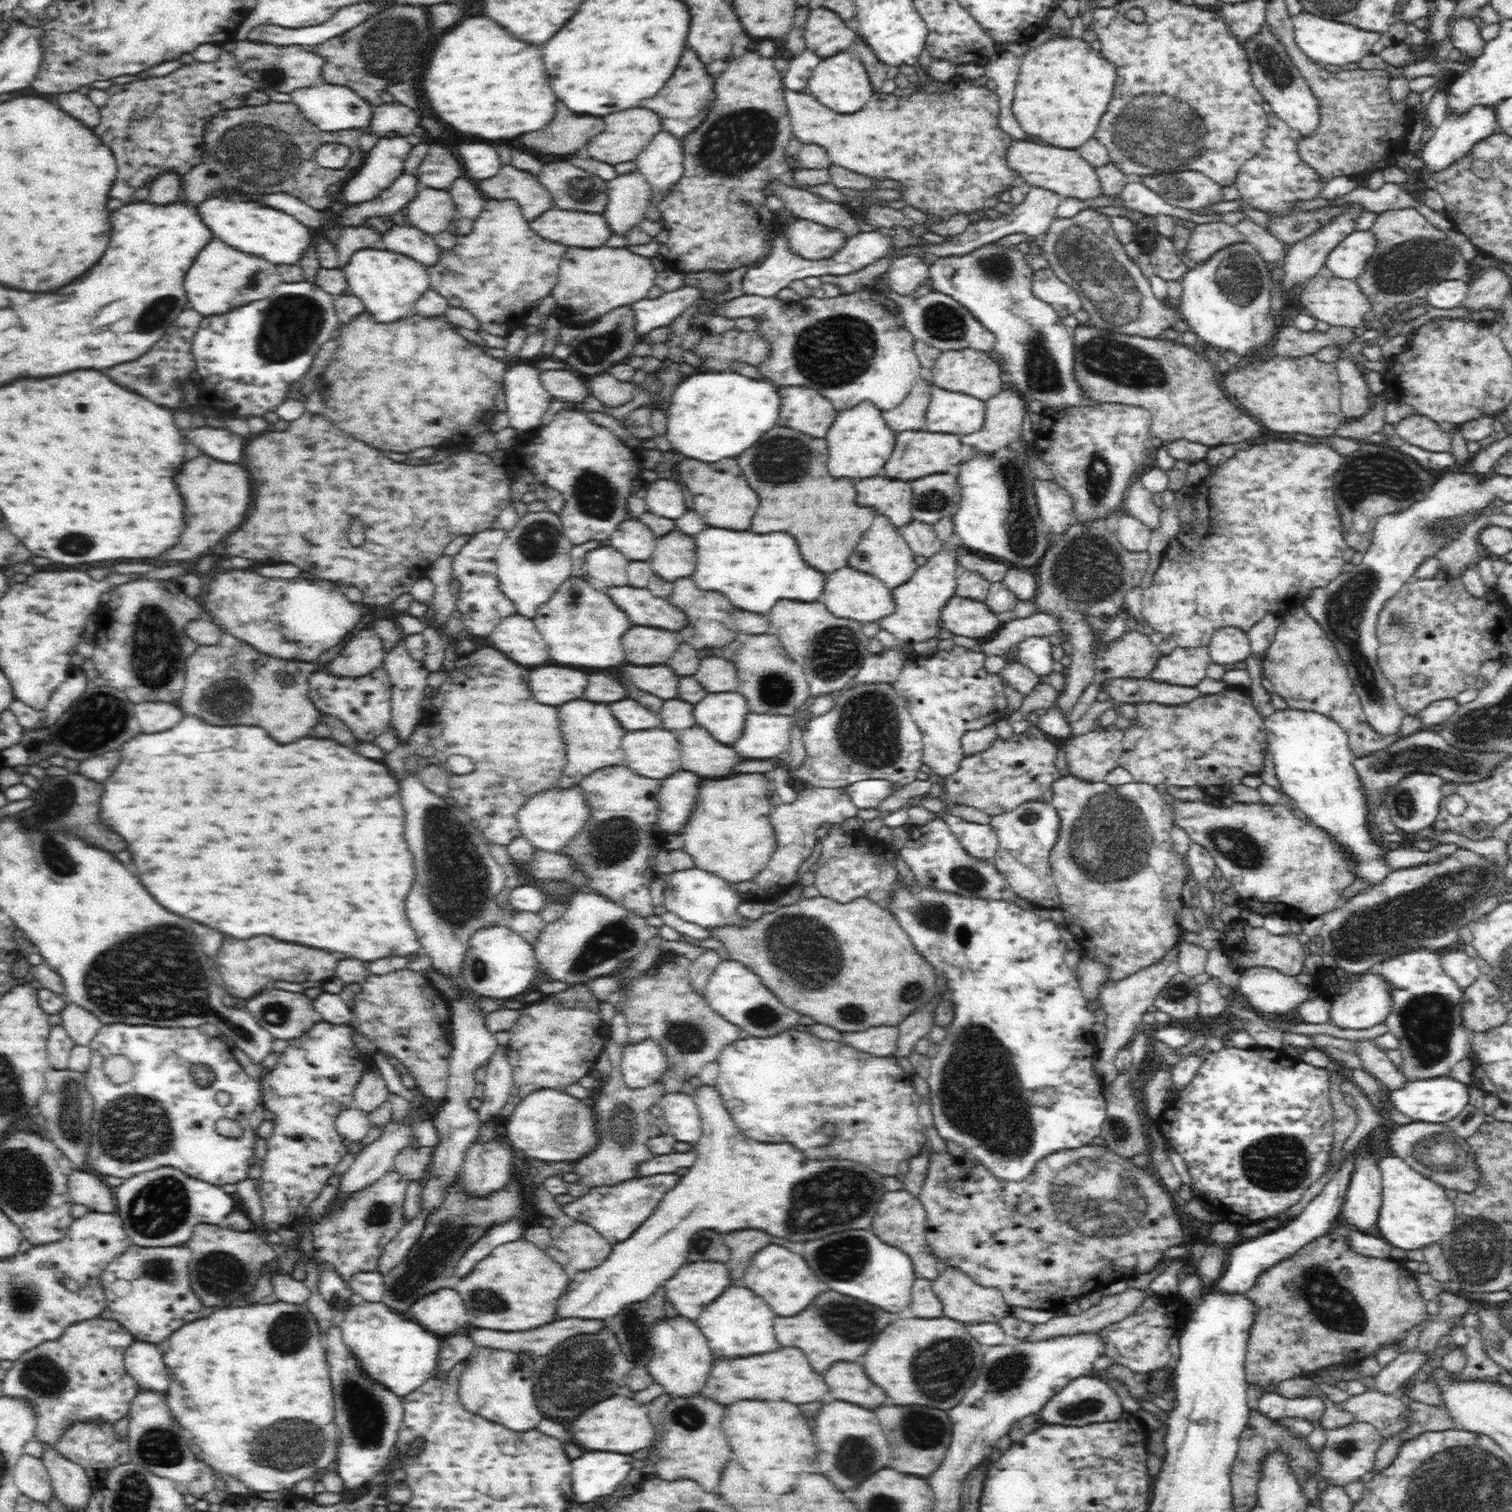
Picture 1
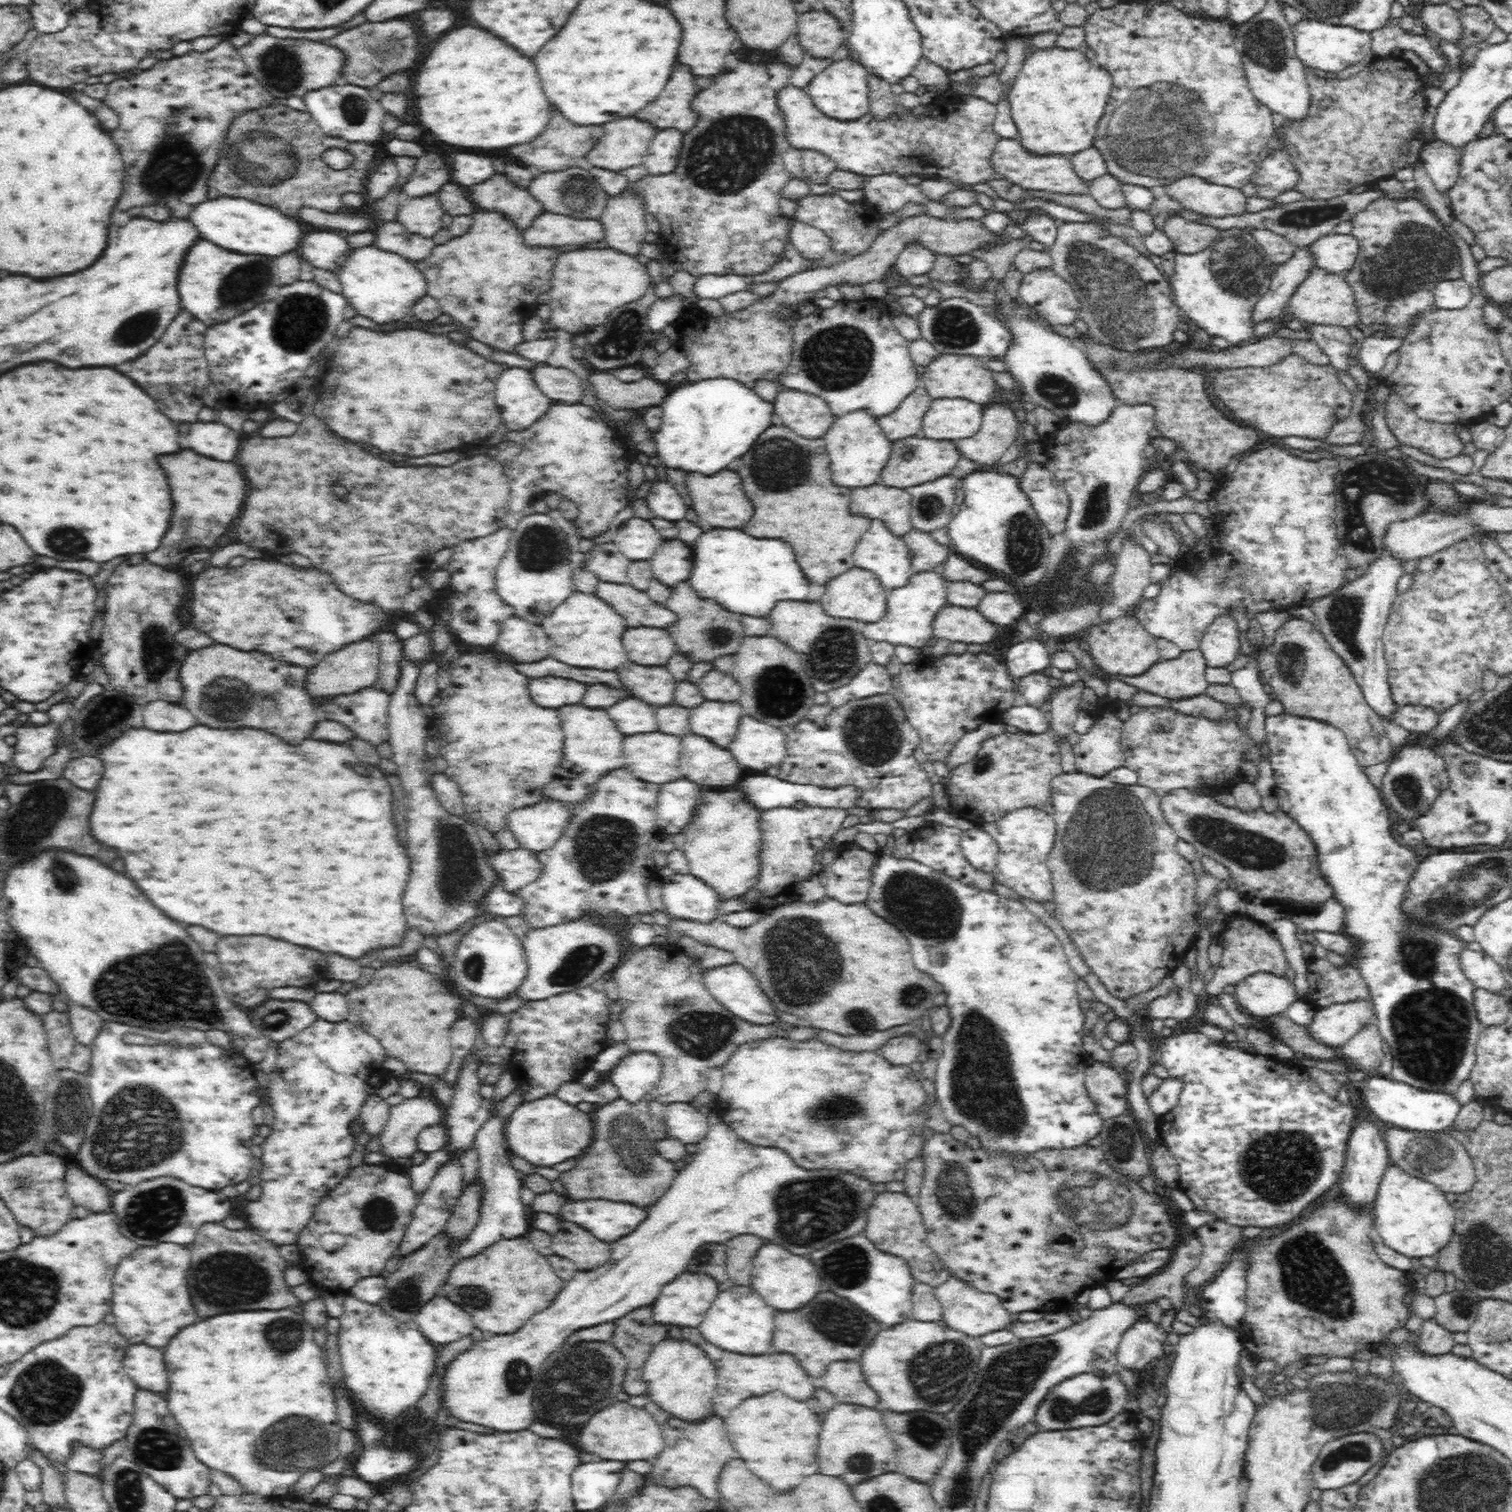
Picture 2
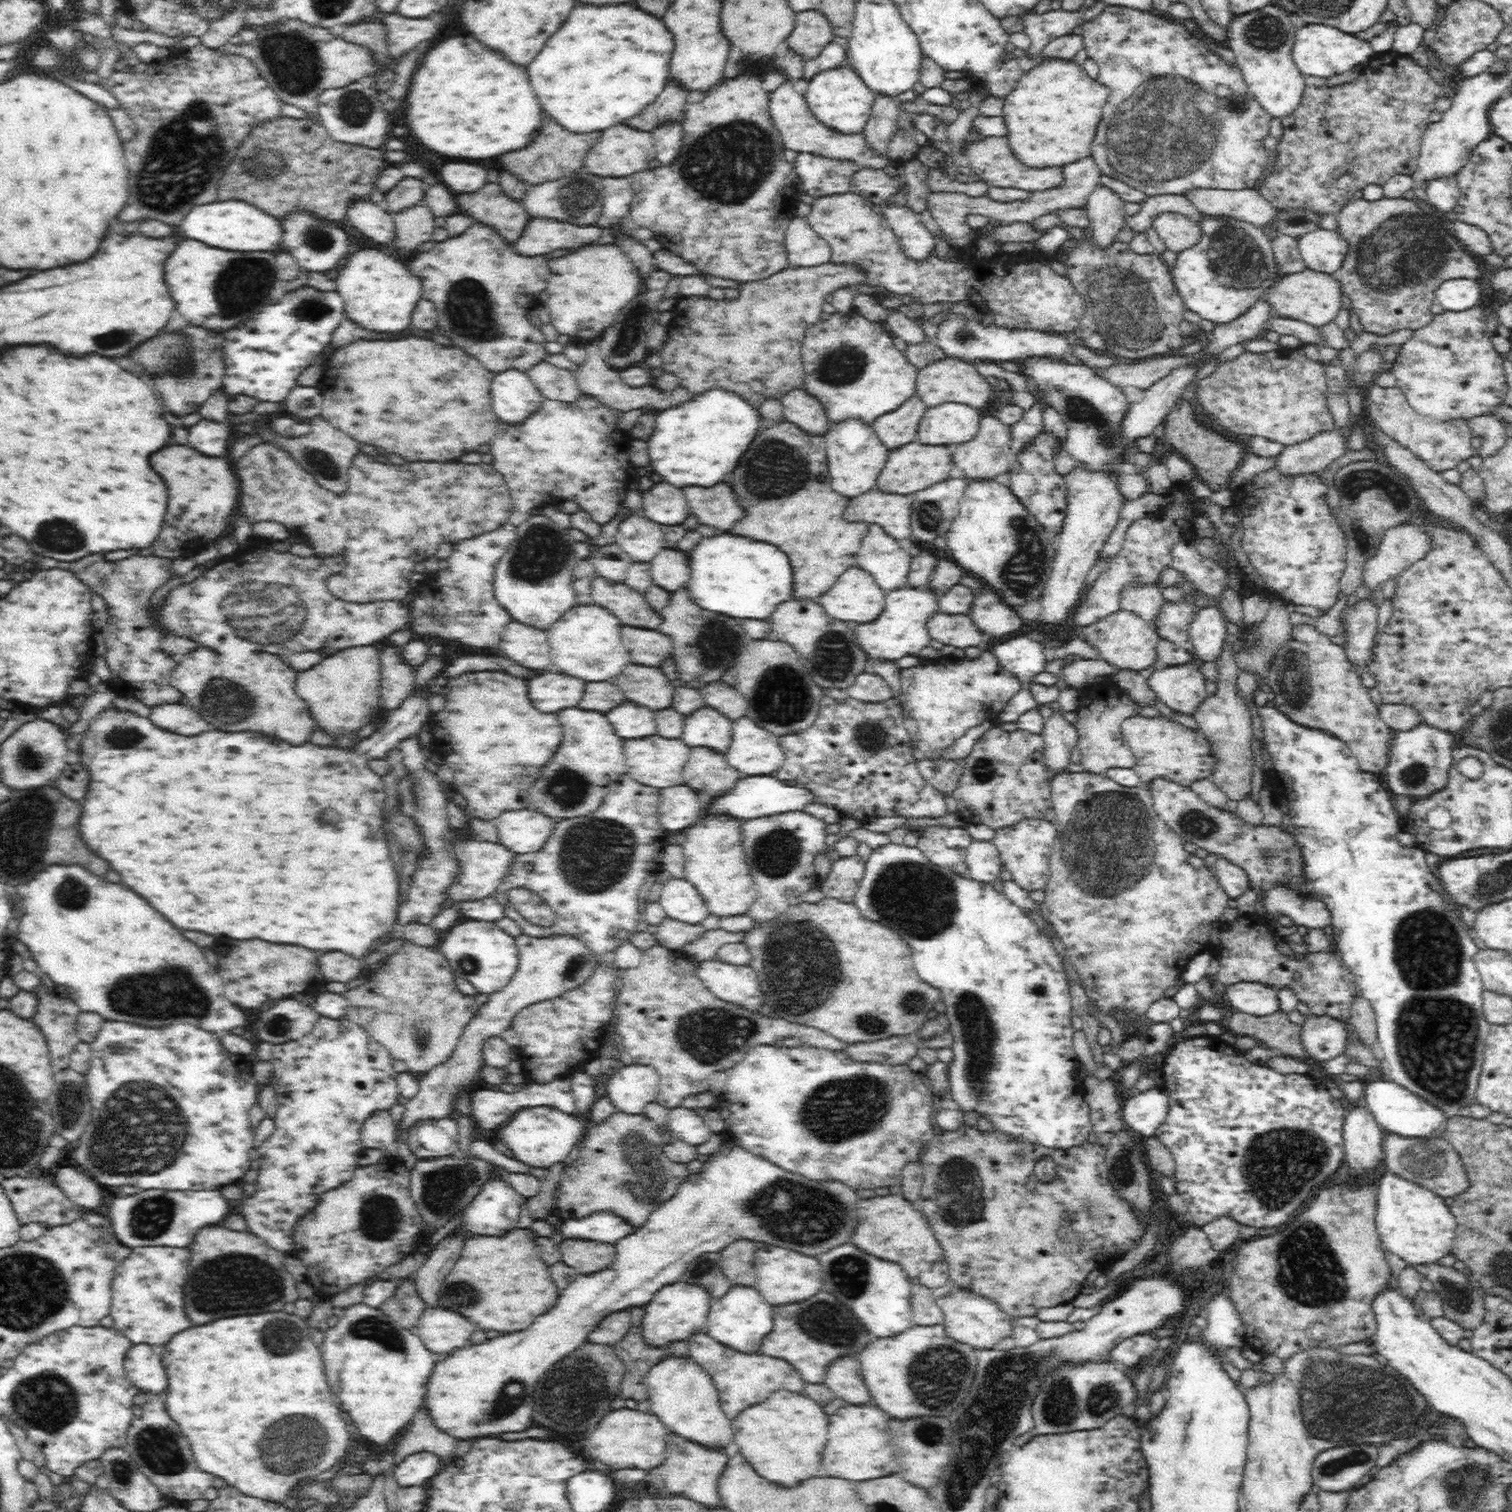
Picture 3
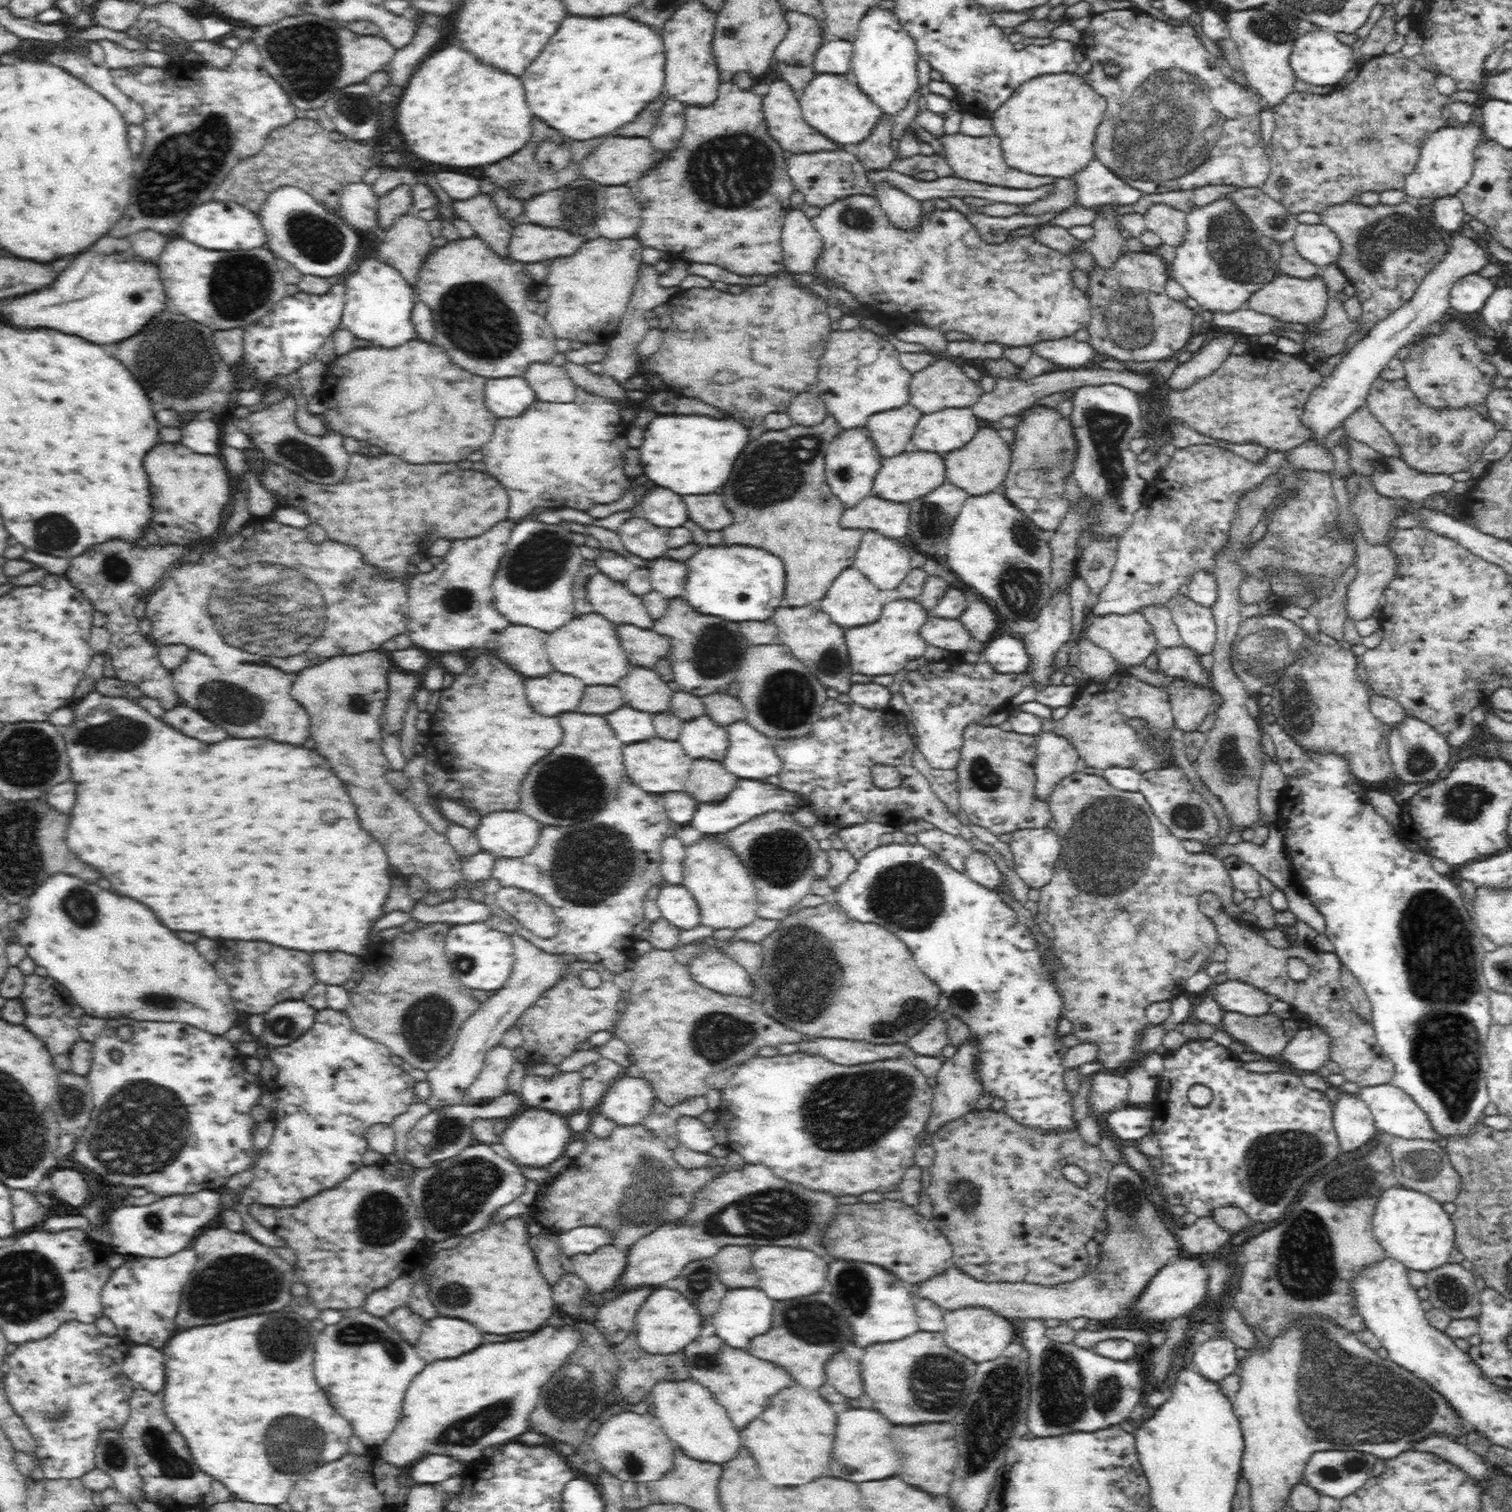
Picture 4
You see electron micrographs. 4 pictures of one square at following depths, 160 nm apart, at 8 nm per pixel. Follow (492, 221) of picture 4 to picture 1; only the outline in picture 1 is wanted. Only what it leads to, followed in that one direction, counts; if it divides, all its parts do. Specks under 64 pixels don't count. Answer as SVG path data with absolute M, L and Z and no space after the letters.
M504 165L500 168L500 171L493 177L473 181L474 186L478 189L478 192L484 196L484 198L490 199L491 201L514 201L520 213L524 216L526 221L533 221L538 218L541 214L544 214L547 210L552 207L552 199L550 199L550 193L538 183L536 176L521 172L512 166Z

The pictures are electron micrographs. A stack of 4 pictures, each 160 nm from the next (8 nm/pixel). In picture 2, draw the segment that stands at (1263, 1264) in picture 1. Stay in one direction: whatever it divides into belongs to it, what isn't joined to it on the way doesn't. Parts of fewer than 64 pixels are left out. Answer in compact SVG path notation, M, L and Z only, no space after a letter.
M1234 1260L1230 1268L1218 1272L1200 1291L1203 1308L1230 1331L1242 1327L1247 1311L1243 1271L1244 1261Z

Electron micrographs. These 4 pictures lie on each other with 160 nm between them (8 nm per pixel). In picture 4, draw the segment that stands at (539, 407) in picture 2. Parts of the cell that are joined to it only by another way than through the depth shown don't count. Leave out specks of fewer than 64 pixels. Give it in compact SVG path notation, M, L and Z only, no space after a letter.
M522 377L487 379L483 392L486 408L498 419L515 417L535 400Z

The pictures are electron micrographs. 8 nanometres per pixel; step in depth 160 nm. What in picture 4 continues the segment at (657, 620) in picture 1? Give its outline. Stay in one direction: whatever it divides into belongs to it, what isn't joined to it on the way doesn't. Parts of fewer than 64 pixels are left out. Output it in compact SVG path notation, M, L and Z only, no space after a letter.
M600 571L588 576L585 594L596 615L610 620L612 624L634 624L642 628L654 626L654 620L644 610L642 600L621 581L610 580Z

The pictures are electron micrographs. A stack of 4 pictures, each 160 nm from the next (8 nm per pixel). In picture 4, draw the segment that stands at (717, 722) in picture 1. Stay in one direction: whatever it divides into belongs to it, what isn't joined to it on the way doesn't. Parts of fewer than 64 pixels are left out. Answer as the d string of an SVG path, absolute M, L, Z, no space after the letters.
M708 716L688 721L682 726L677 741L692 760L716 760L722 763L728 744L724 727L715 726Z

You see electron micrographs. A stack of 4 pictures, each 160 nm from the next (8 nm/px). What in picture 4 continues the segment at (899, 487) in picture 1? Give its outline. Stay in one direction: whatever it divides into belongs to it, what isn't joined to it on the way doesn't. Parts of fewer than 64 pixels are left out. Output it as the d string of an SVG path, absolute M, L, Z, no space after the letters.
M868 496L842 516L840 526L860 528L862 533L876 530L892 539L904 538L909 529L908 505Z

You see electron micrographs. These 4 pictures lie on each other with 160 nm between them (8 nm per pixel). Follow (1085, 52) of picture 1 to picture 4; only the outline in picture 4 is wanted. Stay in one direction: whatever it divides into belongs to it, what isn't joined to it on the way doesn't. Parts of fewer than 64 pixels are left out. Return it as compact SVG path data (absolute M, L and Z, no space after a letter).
M1049 74L1018 86L990 120L1010 169L1054 180L1071 179L1095 159L1097 129L1106 110L1106 99L1096 94L1083 77Z

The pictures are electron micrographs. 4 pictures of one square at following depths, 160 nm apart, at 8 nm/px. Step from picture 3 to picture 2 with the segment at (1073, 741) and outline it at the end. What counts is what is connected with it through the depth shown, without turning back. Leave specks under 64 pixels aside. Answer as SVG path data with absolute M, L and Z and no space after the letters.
M1078 681L1072 687L1062 686L1054 693L1048 702L1050 710L1046 713L1049 723L1049 730L1052 730L1058 740L1062 742L1074 733L1074 725L1078 718L1080 709L1080 696L1083 689L1083 682Z

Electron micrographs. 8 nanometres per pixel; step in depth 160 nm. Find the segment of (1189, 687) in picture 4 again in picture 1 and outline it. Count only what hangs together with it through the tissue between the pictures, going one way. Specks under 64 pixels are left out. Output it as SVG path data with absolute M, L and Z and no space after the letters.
M1177 647L1172 654L1161 656L1147 678L1162 685L1194 688L1206 678L1206 670L1210 663L1206 647L1196 649Z

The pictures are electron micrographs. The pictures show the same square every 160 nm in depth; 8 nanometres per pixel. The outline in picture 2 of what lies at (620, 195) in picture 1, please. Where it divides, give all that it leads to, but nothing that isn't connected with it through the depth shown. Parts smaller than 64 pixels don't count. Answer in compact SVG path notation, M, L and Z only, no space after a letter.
M626 194L608 197L599 222L603 225L607 247L628 256L640 256L645 243L648 216L640 198Z

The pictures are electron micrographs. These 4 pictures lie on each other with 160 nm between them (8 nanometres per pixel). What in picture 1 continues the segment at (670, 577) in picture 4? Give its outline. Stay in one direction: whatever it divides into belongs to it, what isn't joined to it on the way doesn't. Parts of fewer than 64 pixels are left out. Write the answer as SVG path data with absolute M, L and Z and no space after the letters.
M682 531L658 537L656 550L648 562L655 576L666 578L670 582L690 576L696 566L694 537L686 536Z

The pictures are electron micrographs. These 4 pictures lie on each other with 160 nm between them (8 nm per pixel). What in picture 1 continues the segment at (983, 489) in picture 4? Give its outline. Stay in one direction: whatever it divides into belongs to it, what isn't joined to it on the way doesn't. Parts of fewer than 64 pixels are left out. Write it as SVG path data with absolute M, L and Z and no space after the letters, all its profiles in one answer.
M1000 391L996 396L985 402L985 416L982 428L974 434L959 436L964 446L974 448L978 455L992 456L998 454L999 450L1008 448L1011 442L1020 437L1023 424L1024 400L1014 391Z

